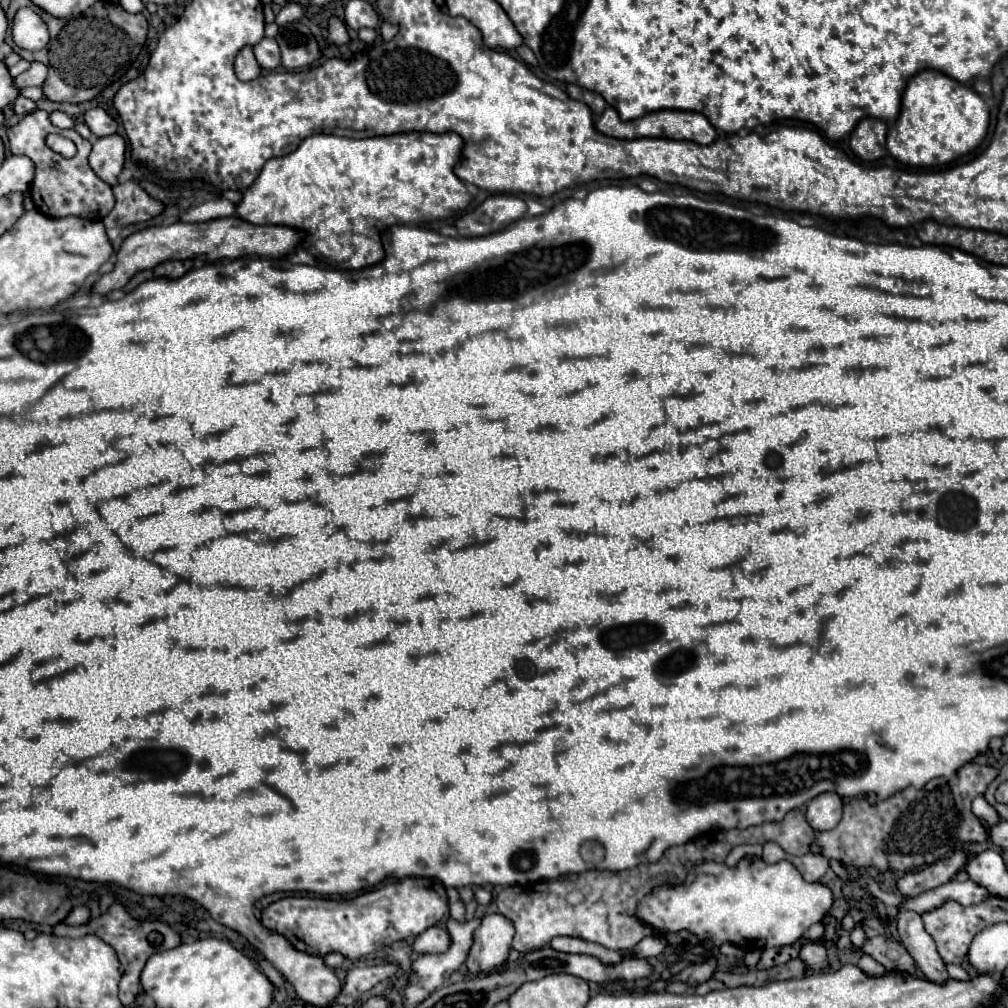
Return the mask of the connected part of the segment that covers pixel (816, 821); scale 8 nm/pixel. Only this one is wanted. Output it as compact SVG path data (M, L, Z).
M822 793L806 807L806 821L814 831L828 831L838 825L842 817L842 799L836 793Z

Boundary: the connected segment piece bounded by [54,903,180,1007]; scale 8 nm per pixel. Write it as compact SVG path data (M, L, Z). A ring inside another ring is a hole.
M120 903L110 905L108 913L104 913L104 915L98 917L98 919L92 919L88 925L68 927L68 925L64 925L64 923L58 923L58 925L54 927L54 933L56 933L56 935L64 935L64 937L84 937L86 933L94 933L94 935L98 935L102 941L106 941L106 943L118 953L118 959L120 959L120 965L122 965L122 971L124 971L122 981L120 981L120 1001L122 1001L124 1007L134 1007L136 997L138 997L138 993L142 991L142 987L140 987L140 973L142 973L148 957L154 955L156 951L174 949L174 947L180 945L180 935L178 935L172 927L168 927L168 925L162 923L160 933L164 935L164 943L162 943L160 949L154 949L154 947L146 941L146 935L148 935L150 931L152 931L152 927L146 927L142 921L134 919Z

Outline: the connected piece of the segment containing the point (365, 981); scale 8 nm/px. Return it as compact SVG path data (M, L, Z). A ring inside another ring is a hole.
M386 963L386 965L376 965L376 967L354 967L346 973L346 983L342 993L336 997L336 1001L332 1005L352 1006L356 1003L358 995L368 991L370 987L374 987L378 981L398 973L400 967L394 963Z

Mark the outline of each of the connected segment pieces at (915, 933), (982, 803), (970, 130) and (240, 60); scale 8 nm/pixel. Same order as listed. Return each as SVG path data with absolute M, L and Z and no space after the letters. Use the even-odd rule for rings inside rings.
M900 909L896 915L896 927L898 927L900 943L914 957L924 977L930 981L946 981L948 973L944 969L944 961L938 955L938 949L932 937L924 931L920 915L908 909Z
M978 795L978 797L974 799L974 803L972 803L972 811L974 811L976 817L980 817L982 821L986 821L988 827L998 825L998 821L1000 821L998 811L996 811L992 805L988 805L988 801L986 801L982 795Z
M924 69L910 79L902 95L900 115L894 127L888 131L886 147L898 161L916 167L946 165L960 155L970 153L984 139L988 131L990 113L980 95L962 85L960 81L934 71Z
M244 47L238 55L236 55L236 63L234 63L234 69L236 69L236 77L240 81L252 81L260 75L262 67L258 65L256 57L254 57L254 51L252 47Z

